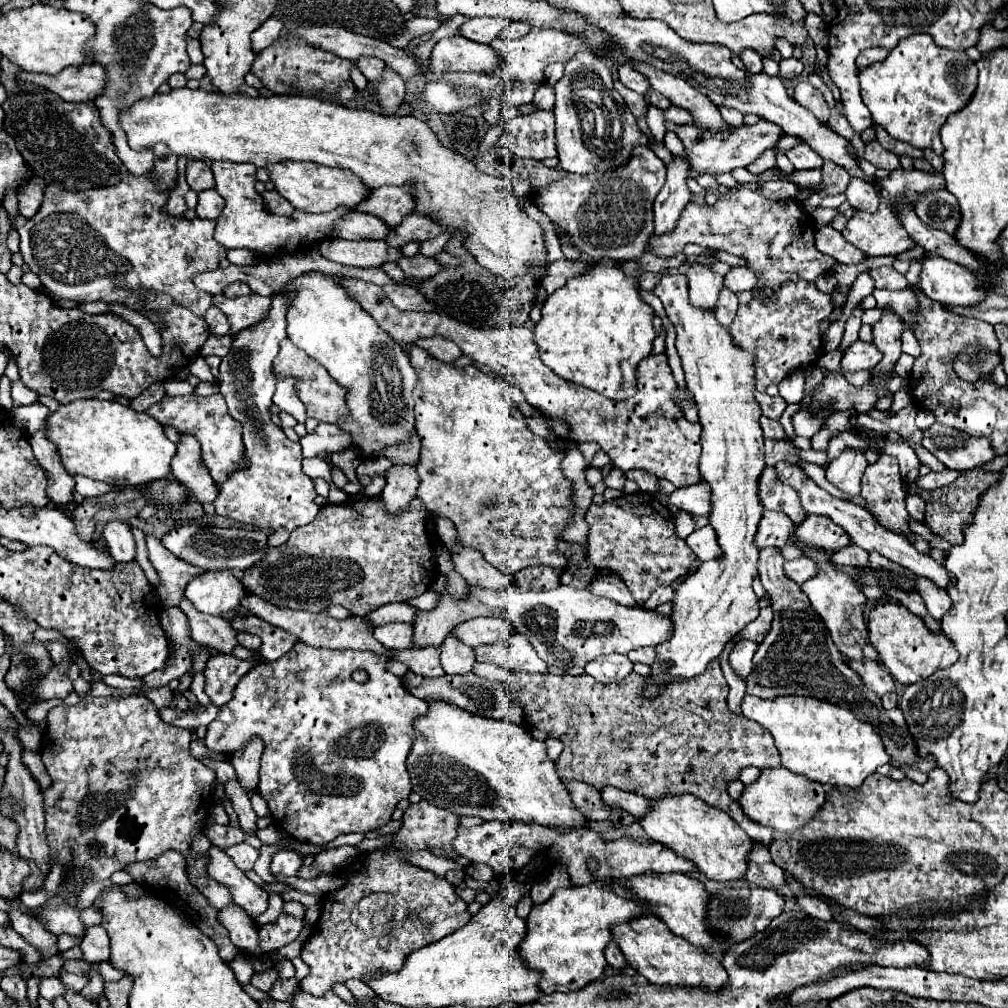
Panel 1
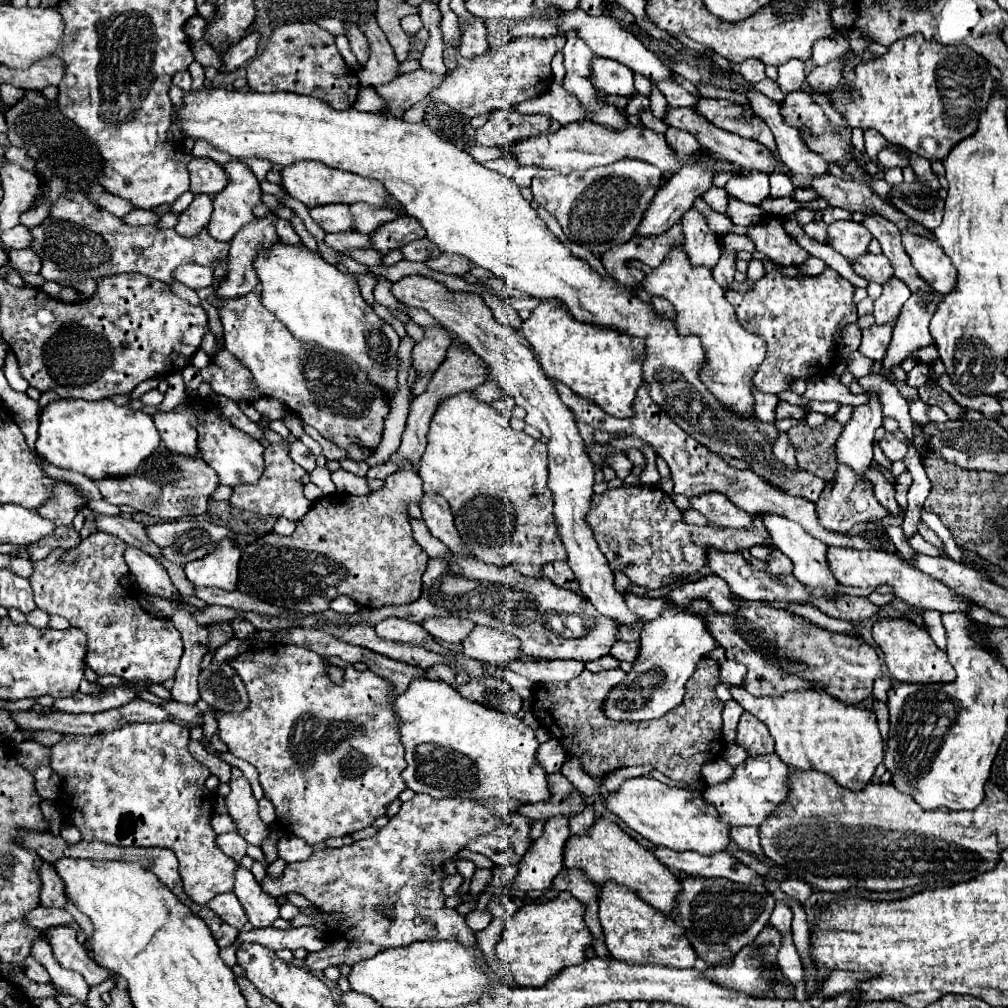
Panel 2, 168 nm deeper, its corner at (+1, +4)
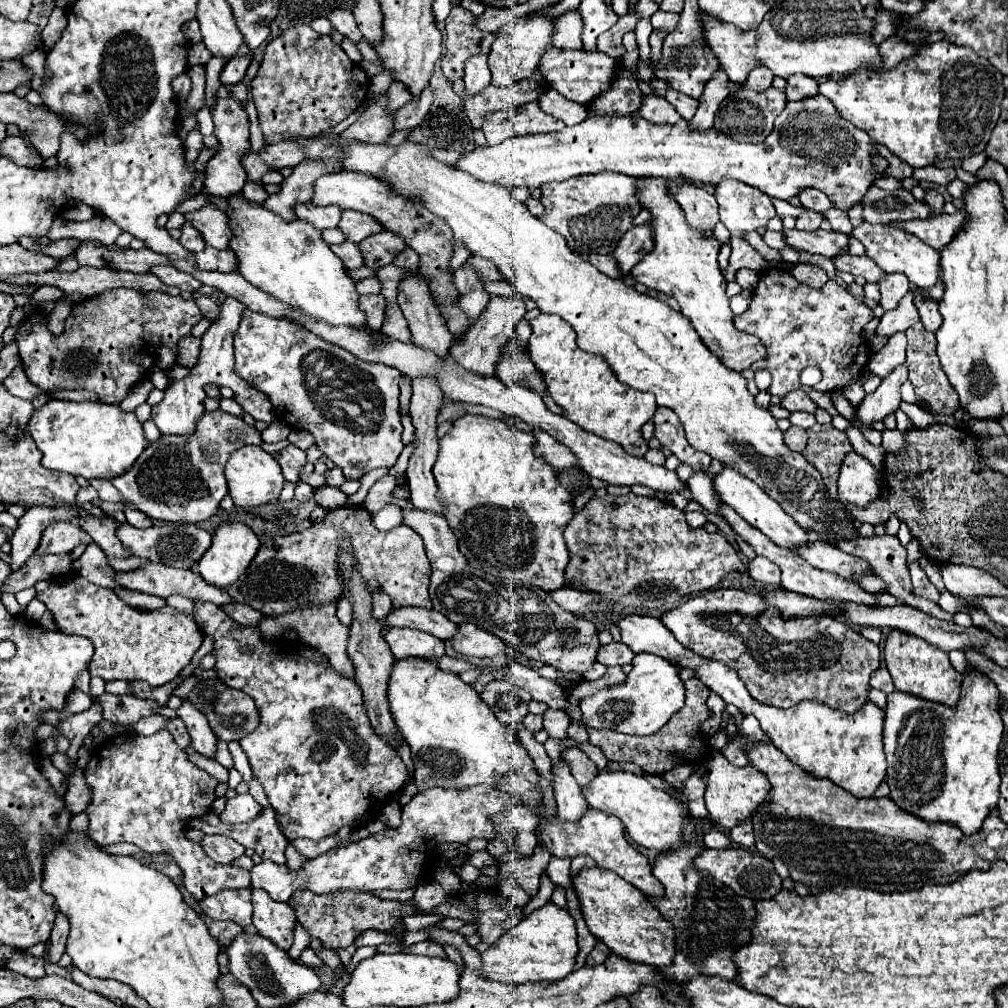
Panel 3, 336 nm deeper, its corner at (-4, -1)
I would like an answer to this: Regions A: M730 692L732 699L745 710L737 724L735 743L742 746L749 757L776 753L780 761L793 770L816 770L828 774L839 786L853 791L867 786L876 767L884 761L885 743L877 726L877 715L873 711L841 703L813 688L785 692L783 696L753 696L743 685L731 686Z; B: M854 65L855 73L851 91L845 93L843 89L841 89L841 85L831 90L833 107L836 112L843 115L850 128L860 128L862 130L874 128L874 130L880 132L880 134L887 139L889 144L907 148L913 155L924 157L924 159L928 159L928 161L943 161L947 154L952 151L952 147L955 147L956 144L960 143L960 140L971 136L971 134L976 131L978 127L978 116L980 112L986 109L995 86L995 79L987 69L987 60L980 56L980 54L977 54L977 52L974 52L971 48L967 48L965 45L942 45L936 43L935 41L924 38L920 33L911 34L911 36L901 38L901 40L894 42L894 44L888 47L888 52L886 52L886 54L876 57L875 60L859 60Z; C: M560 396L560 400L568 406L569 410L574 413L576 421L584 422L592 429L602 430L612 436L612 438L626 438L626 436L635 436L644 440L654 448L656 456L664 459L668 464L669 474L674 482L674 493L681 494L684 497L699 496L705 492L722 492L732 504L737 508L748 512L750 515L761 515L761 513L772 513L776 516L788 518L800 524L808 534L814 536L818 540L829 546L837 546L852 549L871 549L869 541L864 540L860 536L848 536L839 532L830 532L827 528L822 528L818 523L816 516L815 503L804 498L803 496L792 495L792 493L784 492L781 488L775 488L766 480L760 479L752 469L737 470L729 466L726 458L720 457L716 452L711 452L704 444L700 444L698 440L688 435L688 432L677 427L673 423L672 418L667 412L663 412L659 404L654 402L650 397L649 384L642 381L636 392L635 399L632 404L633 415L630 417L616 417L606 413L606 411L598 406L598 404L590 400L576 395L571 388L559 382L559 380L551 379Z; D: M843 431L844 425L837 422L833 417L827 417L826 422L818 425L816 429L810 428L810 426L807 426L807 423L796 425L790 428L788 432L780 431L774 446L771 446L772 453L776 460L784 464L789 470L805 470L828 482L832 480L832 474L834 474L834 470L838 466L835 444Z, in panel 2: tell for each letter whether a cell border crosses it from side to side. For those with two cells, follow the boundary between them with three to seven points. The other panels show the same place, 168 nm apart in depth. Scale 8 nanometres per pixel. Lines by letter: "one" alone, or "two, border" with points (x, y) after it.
A: two, border (745, 713), (751, 713), (767, 728), (774, 742), (775, 752)
B: one
C: one
D: two, border (787, 432), (786, 434), (793, 448), (794, 457), (799, 469)

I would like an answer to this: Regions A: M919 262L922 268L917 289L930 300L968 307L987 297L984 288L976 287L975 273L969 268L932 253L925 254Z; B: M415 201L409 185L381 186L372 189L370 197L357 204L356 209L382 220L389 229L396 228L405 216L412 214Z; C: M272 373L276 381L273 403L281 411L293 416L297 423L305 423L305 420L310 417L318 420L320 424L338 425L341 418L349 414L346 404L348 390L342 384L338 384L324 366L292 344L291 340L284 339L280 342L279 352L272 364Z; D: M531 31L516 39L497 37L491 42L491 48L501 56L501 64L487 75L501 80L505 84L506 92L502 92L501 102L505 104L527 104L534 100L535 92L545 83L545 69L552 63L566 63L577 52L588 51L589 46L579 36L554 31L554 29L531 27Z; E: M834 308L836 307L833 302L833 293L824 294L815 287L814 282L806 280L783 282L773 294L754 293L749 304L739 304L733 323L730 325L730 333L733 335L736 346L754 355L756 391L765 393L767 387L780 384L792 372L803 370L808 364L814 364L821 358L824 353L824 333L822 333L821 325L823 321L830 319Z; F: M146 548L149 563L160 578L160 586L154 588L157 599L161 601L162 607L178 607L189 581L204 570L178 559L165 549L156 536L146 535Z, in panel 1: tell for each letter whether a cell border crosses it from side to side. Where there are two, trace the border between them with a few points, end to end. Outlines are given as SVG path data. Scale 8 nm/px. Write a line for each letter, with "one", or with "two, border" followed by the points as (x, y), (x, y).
A: one
B: one
C: two, border (276, 381), (283, 378), (289, 378), (292, 381), (293, 390), (303, 404), (307, 417)
D: one
E: one
F: one

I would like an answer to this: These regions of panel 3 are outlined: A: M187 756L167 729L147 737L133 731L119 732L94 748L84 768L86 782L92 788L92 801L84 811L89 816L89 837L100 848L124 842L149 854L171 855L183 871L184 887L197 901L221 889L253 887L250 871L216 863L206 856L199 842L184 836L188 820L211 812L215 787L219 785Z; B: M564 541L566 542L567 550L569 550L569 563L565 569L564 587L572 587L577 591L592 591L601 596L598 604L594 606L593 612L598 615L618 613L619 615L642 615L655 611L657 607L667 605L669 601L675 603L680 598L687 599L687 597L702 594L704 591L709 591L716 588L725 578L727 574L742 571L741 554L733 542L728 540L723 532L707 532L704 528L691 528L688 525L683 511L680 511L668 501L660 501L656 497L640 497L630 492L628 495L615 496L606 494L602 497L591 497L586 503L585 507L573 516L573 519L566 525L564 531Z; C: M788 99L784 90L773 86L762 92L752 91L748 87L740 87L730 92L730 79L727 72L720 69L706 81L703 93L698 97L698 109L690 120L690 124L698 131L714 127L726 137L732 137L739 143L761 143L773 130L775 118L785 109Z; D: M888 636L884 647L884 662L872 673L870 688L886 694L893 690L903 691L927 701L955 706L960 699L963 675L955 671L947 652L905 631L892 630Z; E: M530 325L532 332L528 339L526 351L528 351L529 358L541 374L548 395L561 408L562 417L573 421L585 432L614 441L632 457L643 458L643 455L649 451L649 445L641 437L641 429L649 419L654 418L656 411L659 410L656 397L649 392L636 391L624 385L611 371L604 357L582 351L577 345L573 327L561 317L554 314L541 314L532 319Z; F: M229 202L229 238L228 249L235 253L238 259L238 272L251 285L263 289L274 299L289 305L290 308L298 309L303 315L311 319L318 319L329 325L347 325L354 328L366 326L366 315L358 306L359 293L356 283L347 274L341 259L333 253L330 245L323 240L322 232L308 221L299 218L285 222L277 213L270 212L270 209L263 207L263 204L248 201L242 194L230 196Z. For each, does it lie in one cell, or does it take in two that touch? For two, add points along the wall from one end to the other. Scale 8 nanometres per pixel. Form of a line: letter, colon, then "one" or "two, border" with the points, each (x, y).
A: one
B: one
C: two, border (730, 92), (715, 112), (713, 117), (714, 125)
D: two, border (882, 664), (886, 667), (895, 689)
E: one
F: one

